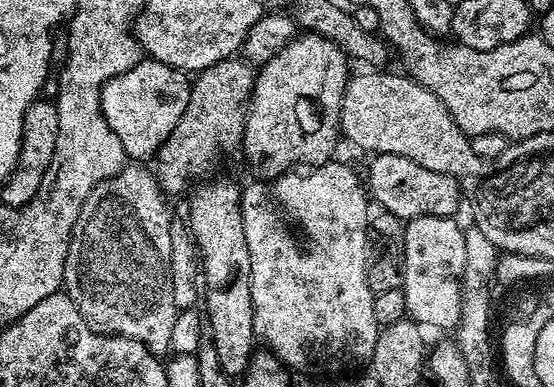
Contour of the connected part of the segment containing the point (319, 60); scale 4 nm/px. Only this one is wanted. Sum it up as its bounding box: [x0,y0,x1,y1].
[242,33,350,181]

